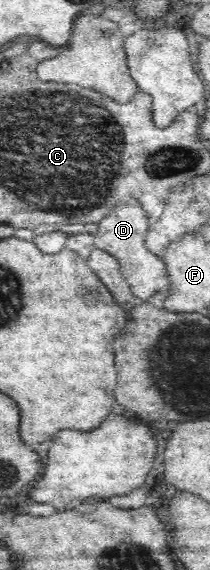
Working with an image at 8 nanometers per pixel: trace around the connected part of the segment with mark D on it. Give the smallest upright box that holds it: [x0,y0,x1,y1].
[94,196,170,301]

